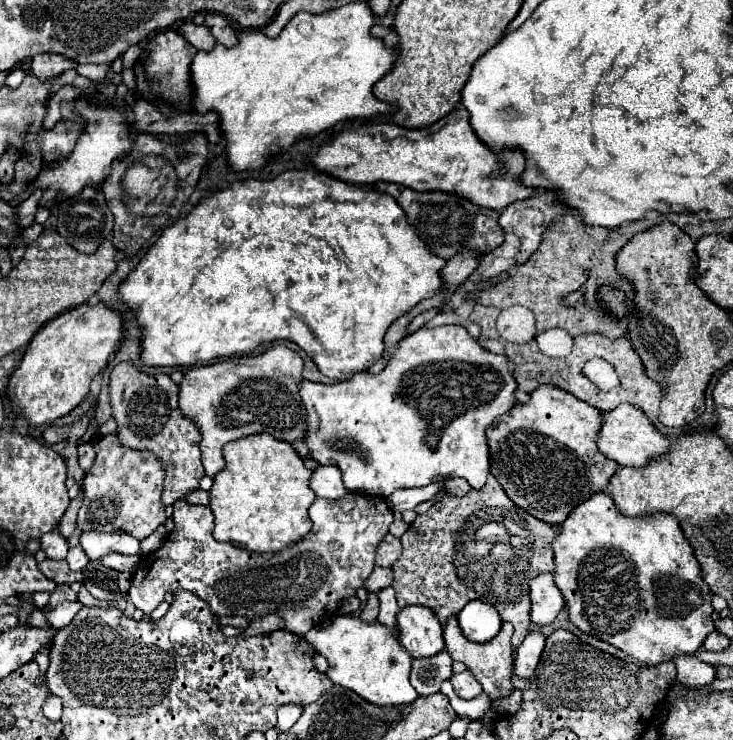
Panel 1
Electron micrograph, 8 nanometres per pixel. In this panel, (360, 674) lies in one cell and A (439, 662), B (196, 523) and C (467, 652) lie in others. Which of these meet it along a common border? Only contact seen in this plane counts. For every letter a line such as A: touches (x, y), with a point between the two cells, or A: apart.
A: touches (409, 679)
B: touches (321, 623)
C: apart

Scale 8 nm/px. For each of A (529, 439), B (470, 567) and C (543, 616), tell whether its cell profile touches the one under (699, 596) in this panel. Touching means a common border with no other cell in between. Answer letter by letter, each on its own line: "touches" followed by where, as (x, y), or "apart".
A: touches (580, 504)
B: touches (552, 549)
C: touches (558, 588)

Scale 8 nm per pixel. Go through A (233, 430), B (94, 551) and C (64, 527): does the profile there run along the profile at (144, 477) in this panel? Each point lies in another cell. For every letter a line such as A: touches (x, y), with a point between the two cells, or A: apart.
A: apart
B: touches (112, 532)
C: touches (79, 508)

